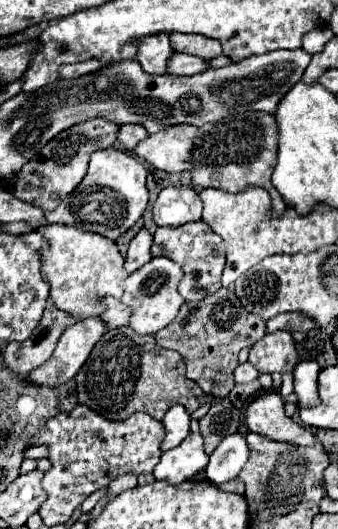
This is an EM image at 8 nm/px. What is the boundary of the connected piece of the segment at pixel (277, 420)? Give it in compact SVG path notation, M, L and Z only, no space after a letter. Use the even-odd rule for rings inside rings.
M275 391L261 393L247 407L247 427L253 433L297 447L311 447L317 441L311 429L293 423L293 419L285 415L283 401Z

